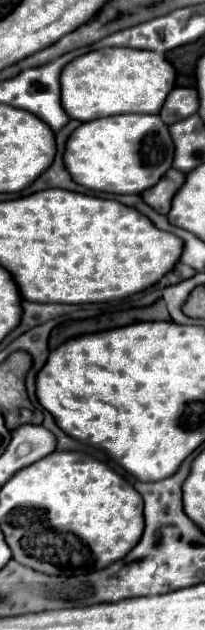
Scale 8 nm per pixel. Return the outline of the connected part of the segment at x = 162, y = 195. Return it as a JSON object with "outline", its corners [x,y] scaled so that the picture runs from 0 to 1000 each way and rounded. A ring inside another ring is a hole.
{"outline":[[[834,268],[834,278],[795,278],[785,287],[756,297],[737,297],[727,303],[698,303],[688,313],[727,329],[815,341],[824,329],[834,329],[834,316],[863,306],[863,300],[893,294],[893,287],[902,287],[902,275]]]}

